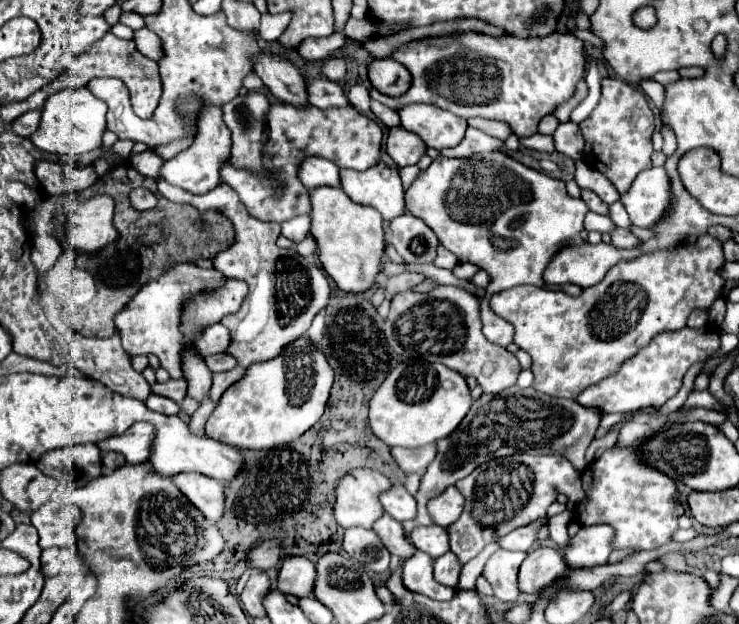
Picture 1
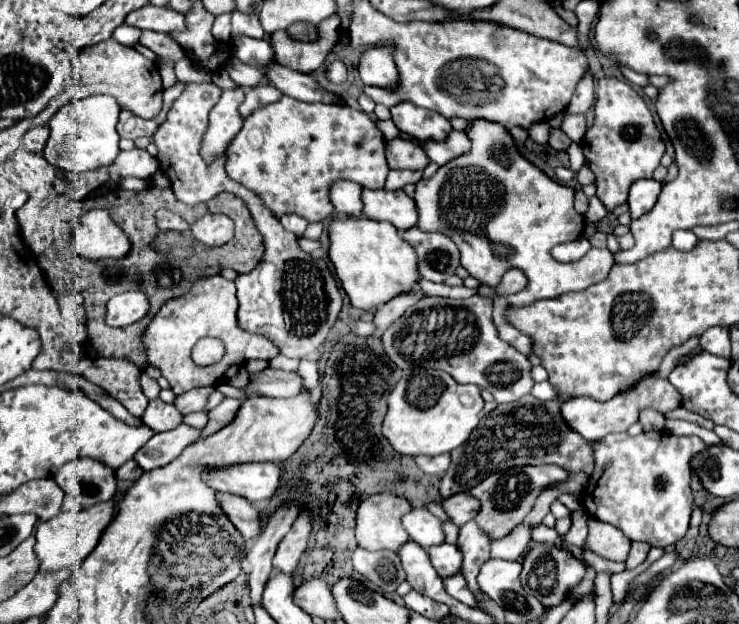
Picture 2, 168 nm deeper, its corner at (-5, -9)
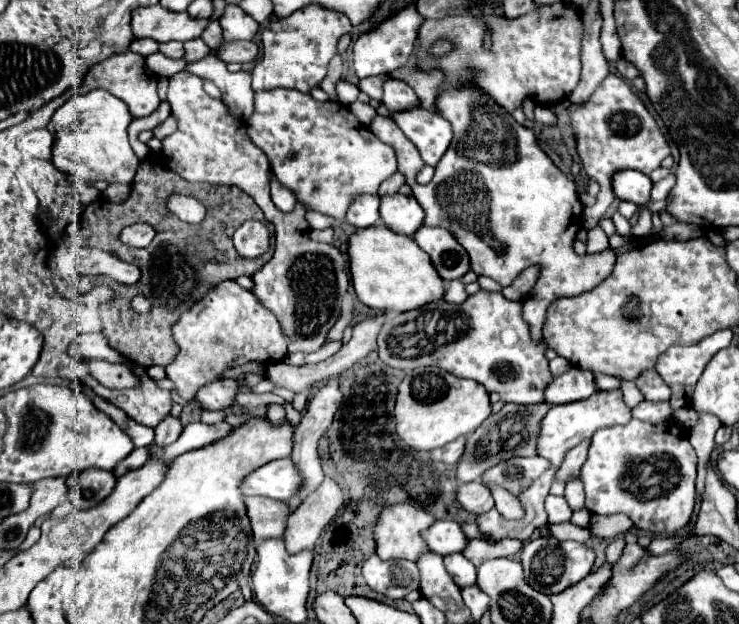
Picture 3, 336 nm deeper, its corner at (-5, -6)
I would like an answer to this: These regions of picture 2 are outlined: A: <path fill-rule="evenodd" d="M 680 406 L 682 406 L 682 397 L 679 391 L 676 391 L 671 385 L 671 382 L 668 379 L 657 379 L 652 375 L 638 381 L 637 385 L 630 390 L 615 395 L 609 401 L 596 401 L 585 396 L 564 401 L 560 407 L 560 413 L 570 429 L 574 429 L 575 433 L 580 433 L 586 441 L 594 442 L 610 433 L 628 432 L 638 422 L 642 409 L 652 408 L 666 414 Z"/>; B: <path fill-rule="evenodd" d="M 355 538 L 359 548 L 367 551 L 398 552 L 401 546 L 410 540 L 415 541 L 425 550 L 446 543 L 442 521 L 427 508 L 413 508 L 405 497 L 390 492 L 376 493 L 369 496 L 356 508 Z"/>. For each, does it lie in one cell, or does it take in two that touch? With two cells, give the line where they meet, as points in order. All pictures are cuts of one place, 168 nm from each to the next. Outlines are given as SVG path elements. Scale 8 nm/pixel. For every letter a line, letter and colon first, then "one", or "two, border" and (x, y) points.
A: one
B: two, border (414, 508), (401, 518), (403, 528), (411, 539)

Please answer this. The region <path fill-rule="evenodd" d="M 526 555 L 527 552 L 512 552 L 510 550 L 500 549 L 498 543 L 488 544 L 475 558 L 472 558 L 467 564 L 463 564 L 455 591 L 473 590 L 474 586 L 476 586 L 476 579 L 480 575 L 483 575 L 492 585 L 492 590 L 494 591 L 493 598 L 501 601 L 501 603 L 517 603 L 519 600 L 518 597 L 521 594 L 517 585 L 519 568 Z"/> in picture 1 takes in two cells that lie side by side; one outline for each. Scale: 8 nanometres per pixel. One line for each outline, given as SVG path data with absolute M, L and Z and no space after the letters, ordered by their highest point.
M498 543L488 544L475 558L472 558L467 564L463 564L455 591L473 590L476 586L476 579L482 575L484 565L496 550L499 550Z
M496 550L484 565L482 575L492 585L493 598L501 603L515 604L521 592L517 585L519 568L527 552Z

